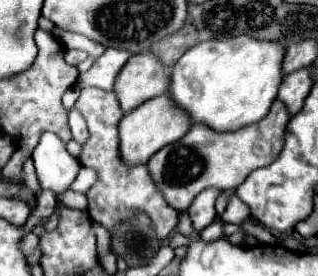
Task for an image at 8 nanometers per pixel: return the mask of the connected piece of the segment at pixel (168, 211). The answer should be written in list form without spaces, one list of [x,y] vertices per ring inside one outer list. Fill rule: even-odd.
[[[86,87],[80,91],[80,97],[74,105],[82,117],[88,123],[88,131],[90,131],[90,139],[88,143],[82,147],[82,165],[84,167],[92,167],[98,171],[98,183],[86,193],[88,199],[88,213],[94,221],[102,223],[106,229],[114,227],[122,217],[126,217],[130,211],[146,211],[156,227],[156,235],[160,235],[160,239],[166,239],[178,223],[178,211],[174,207],[170,207],[164,197],[158,193],[158,189],[154,187],[152,179],[148,177],[148,169],[146,165],[138,165],[138,167],[128,167],[120,155],[118,155],[118,121],[122,119],[122,109],[116,101],[116,95],[112,91],[102,91],[96,87]]]

